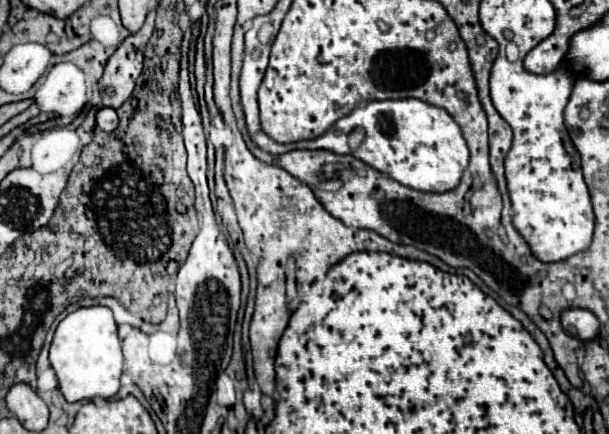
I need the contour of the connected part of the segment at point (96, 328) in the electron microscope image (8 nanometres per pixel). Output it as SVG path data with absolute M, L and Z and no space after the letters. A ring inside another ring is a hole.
M95 305L69 313L55 329L49 349L49 361L57 373L59 389L69 403L93 397L113 397L119 391L123 355L121 339L117 337L117 323L111 309Z

